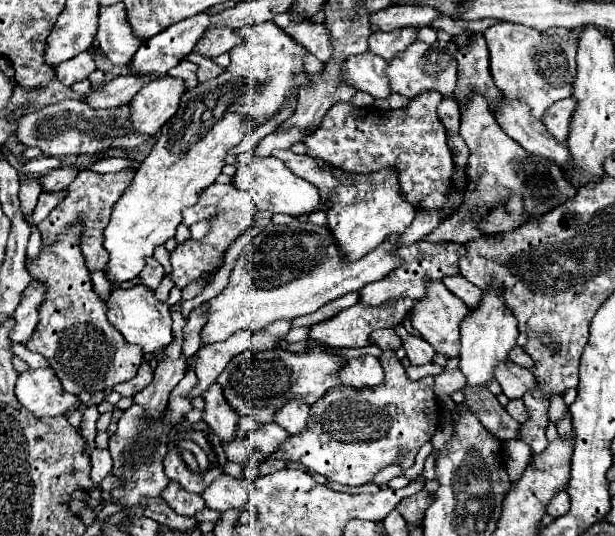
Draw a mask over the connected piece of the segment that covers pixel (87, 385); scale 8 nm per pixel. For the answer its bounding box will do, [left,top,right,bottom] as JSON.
[26,222,142,394]

